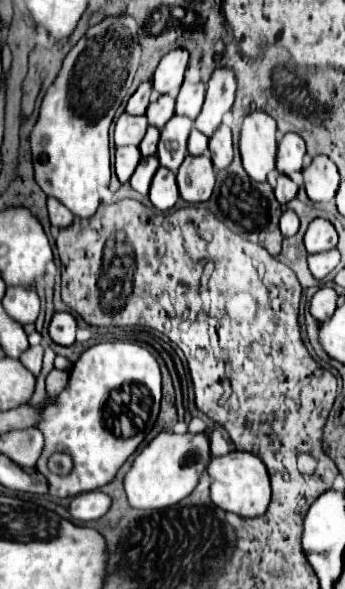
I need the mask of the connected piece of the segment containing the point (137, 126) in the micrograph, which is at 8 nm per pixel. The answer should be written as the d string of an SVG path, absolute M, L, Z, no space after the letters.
M123 113L117 123L115 123L115 147L125 147L125 145L139 145L143 135L147 131L147 119L143 117L133 117Z

